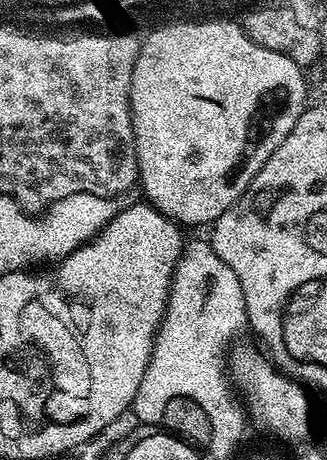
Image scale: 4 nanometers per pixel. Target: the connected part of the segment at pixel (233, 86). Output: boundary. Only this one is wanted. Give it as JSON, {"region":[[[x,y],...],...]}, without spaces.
{"region":[[[181,19],[173,25],[164,25],[156,29],[140,42],[138,59],[134,63],[134,75],[130,83],[130,107],[132,108],[132,126],[134,127],[134,143],[138,155],[138,171],[140,172],[139,188],[144,188],[147,204],[153,205],[162,215],[166,215],[177,225],[211,226],[228,210],[246,191],[246,187],[258,175],[262,163],[274,155],[274,151],[290,135],[294,123],[304,114],[309,104],[308,85],[304,82],[301,63],[295,56],[287,57],[278,51],[270,51],[270,47],[262,47],[248,38],[245,26],[239,20],[234,21],[202,21],[203,19]]]}

